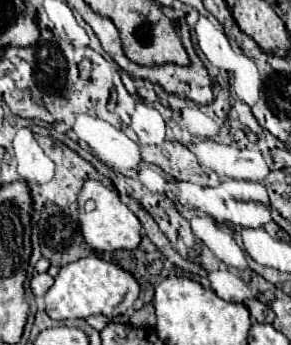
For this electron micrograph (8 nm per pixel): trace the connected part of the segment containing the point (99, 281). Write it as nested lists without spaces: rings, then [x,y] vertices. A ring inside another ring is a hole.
[[[96,255],[82,257],[60,269],[54,285],[46,293],[46,313],[54,321],[66,319],[88,319],[90,315],[118,317],[126,315],[140,295],[140,285],[132,273],[112,261],[104,261]]]

